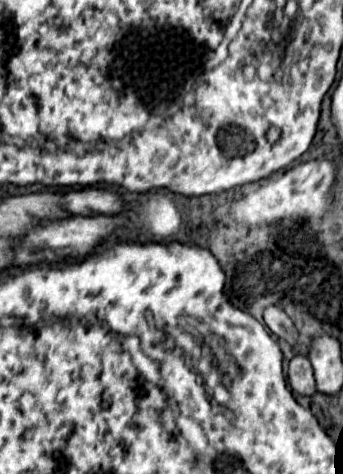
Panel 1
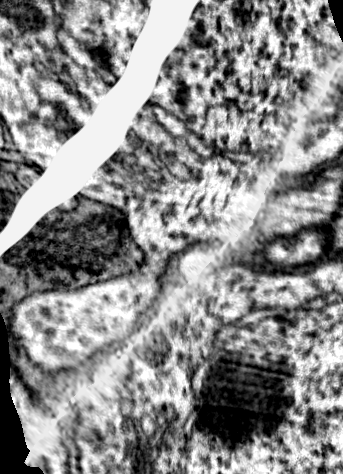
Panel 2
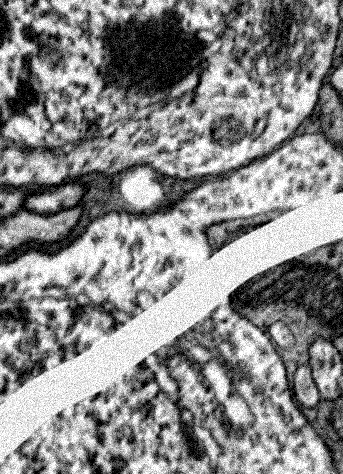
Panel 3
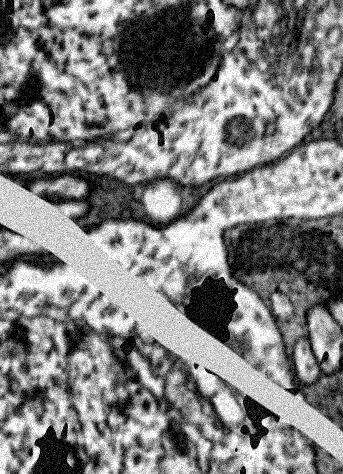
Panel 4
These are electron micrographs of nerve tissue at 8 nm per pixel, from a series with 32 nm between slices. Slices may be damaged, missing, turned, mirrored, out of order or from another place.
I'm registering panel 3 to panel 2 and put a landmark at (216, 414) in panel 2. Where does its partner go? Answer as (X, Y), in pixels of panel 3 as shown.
(180, 47)

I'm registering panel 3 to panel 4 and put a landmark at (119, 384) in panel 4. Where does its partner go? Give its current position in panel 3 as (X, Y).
(138, 384)

